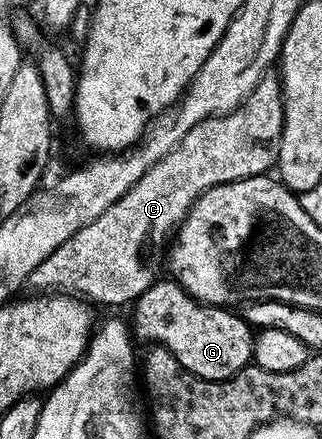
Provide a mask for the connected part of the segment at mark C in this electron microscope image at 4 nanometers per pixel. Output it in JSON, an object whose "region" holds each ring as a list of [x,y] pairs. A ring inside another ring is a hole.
{"region":[[[270,72],[262,76],[259,84],[240,105],[226,114],[208,118],[191,128],[179,145],[153,164],[102,216],[96,217],[91,224],[75,232],[71,240],[63,240],[63,244],[59,244],[59,248],[55,248],[55,252],[51,252],[51,256],[47,256],[47,260],[43,260],[43,264],[39,264],[35,272],[31,272],[28,285],[34,286],[32,289],[37,292],[68,292],[90,303],[98,302],[101,306],[128,307],[136,302],[155,281],[152,268],[141,255],[149,238],[153,242],[163,241],[168,232],[170,235],[189,214],[195,199],[211,187],[266,174],[276,167],[279,140],[282,139],[282,100],[280,75]]]}

